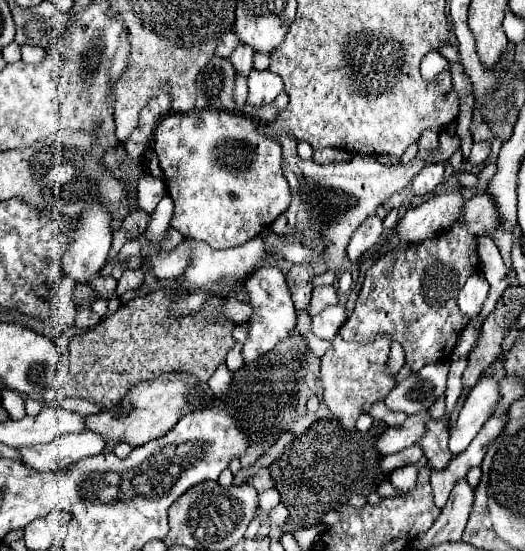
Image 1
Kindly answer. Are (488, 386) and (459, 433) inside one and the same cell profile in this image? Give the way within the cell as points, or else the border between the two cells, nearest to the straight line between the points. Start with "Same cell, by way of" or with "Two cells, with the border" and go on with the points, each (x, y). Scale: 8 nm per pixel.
Same cell, by way of (473, 411)

